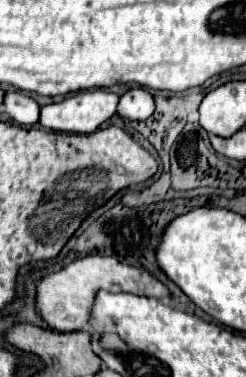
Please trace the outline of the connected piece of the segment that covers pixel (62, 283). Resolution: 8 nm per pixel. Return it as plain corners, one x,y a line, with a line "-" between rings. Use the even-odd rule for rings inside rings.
82,257
58,273
42,277
38,283
38,311
42,319
56,331
80,331
90,325
90,311
94,307
94,293
98,289
112,293
136,293
146,297
172,297
168,287
152,277
148,271
120,263
114,257

